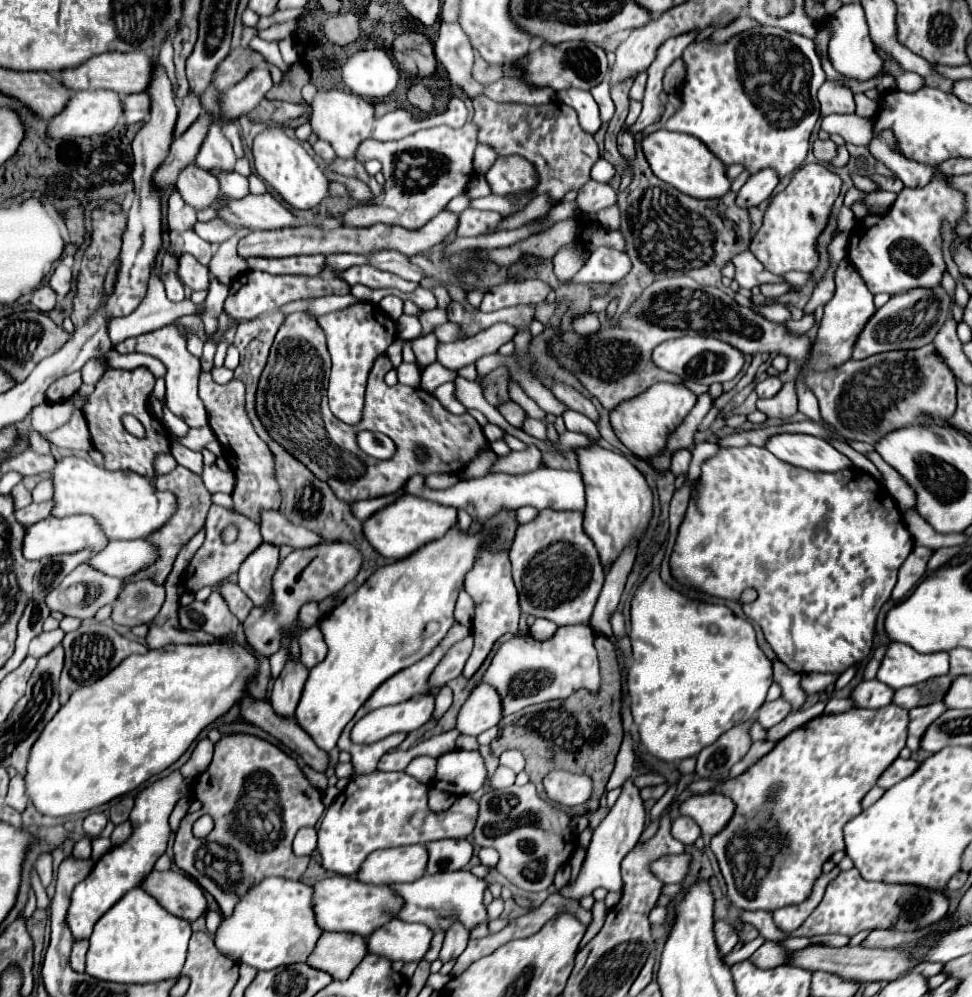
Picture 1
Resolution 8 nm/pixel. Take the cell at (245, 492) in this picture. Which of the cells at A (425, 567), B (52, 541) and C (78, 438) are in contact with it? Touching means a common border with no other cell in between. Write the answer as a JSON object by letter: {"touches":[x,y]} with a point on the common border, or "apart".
{"A":"apart","B":"apart","C":"apart"}

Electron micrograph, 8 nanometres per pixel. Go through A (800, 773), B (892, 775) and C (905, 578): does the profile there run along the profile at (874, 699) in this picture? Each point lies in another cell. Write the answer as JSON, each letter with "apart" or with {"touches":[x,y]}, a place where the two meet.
{"A":{"touches":[873,708]},"B":"apart","C":"apart"}

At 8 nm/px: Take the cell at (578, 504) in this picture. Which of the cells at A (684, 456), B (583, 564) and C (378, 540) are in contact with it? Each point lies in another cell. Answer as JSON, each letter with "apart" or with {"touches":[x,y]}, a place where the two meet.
{"A":"apart","B":{"touches":[562,510]},"C":{"touches":[432,500]}}

